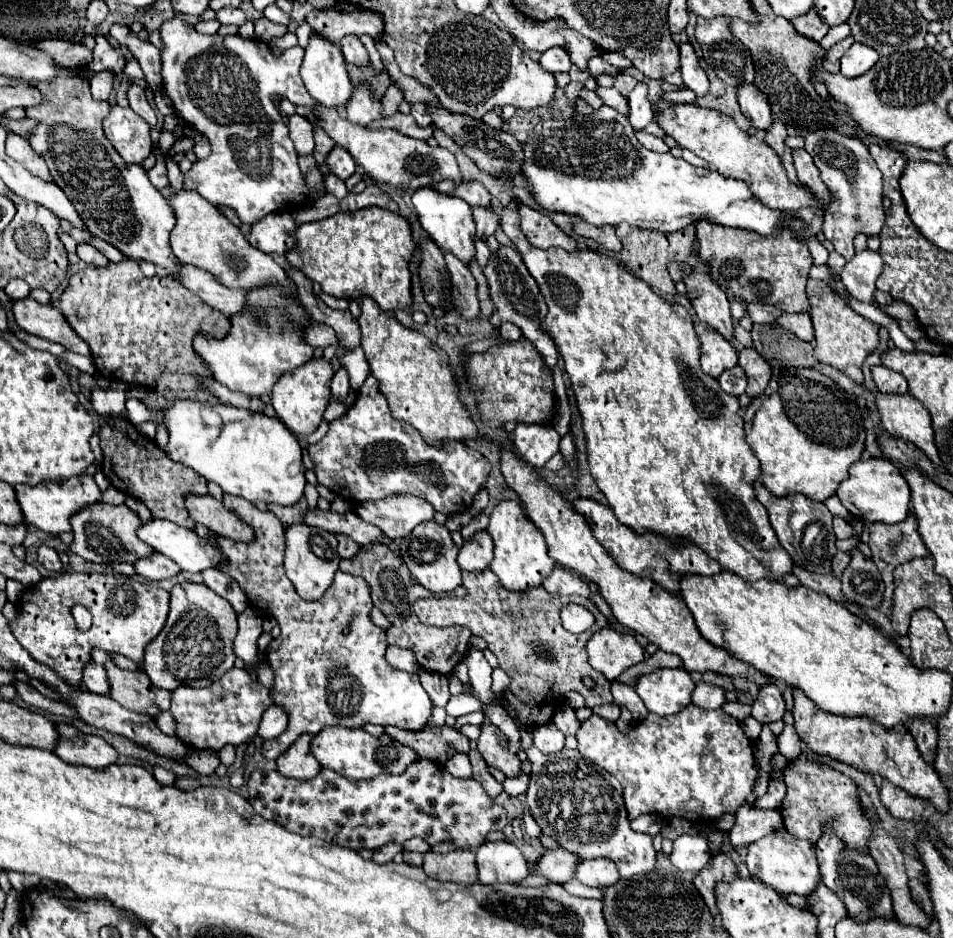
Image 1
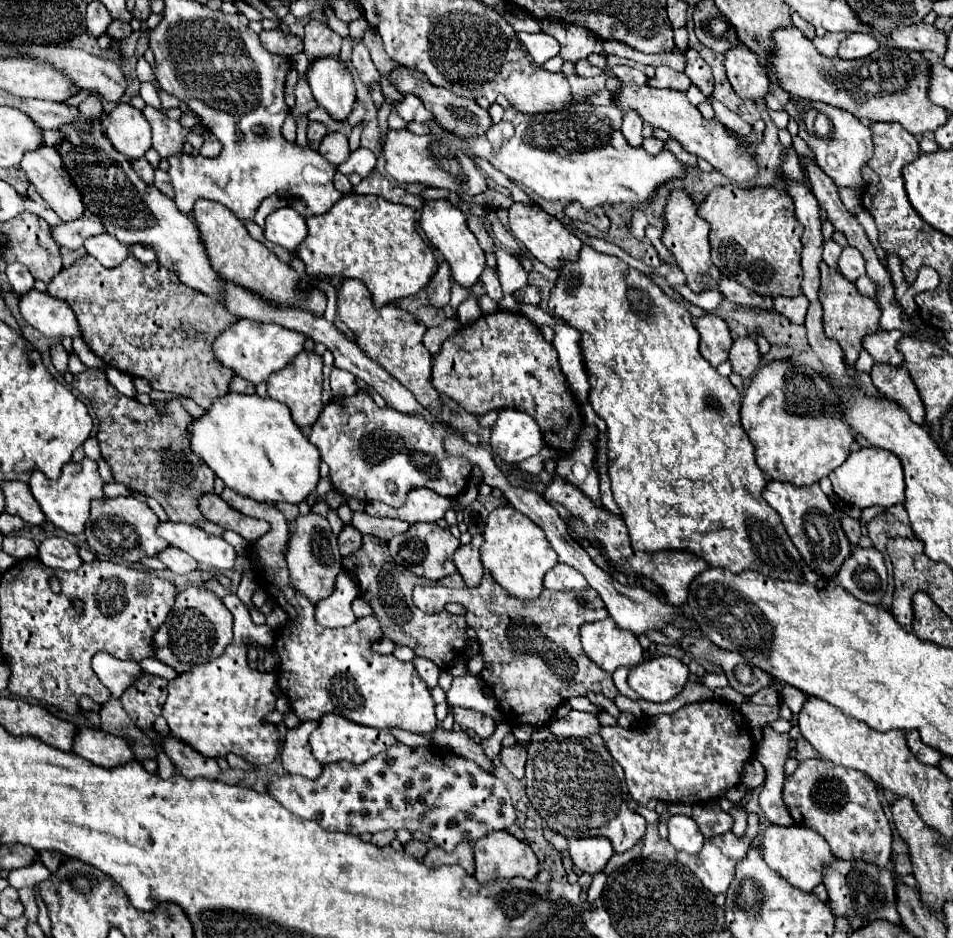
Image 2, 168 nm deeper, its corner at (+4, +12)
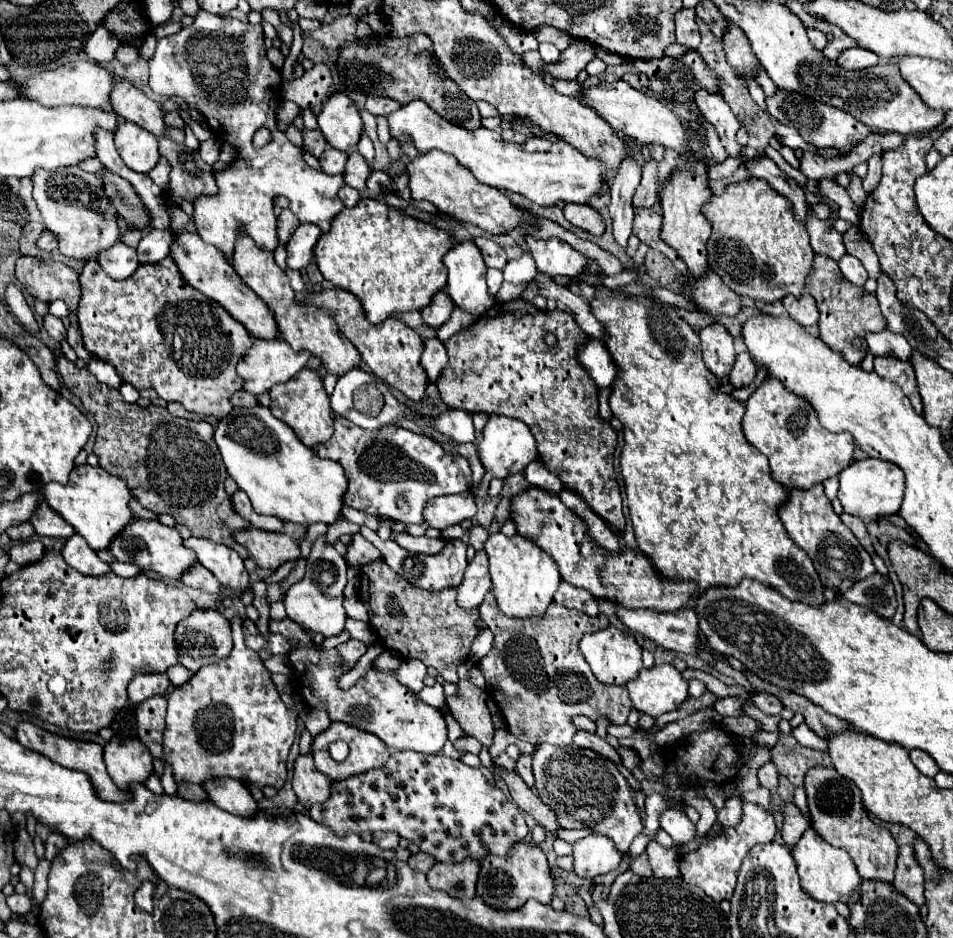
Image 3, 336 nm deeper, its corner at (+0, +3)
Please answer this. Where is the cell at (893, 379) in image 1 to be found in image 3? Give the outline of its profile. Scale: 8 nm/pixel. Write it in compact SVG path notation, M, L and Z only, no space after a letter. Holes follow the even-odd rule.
M889 330L865 336L869 350L873 356L897 356L897 360L909 360L911 346L901 334L893 334Z

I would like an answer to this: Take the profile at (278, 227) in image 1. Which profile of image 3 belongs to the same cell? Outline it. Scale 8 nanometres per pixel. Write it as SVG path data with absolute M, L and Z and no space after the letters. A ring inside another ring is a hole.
M299 224L287 242L287 266L303 270L313 260L313 246L321 230L315 224Z

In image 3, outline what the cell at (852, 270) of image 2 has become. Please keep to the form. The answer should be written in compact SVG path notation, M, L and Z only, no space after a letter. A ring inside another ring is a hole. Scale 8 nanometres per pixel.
M845 254L841 260L839 260L839 268L841 268L841 274L855 286L863 286L867 282L867 270L865 266L861 264L861 260L857 260L855 256L849 256Z

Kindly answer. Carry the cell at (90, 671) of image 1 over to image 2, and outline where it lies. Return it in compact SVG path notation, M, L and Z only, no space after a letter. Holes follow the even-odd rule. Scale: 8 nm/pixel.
M97 653L93 657L93 671L115 699L119 699L143 675L139 663L121 661L109 653Z

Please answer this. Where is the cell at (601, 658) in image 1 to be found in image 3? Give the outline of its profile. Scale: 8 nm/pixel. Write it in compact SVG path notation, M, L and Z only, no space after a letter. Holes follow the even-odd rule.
M607 626L605 630L599 630L595 634L585 634L579 642L579 650L589 662L595 678L605 684L627 684L629 680L637 678L639 670L643 668L641 646L635 642L635 636L615 626Z

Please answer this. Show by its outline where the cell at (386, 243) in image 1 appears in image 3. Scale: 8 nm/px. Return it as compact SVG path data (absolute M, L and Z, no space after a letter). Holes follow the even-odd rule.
M361 198L357 206L343 208L333 218L331 230L321 234L313 248L323 278L355 294L373 324L395 316L395 312L423 310L431 296L447 284L447 268L441 260L453 246L449 234L433 224L407 214L401 214L399 224L393 224L387 212L391 212L391 206L385 202Z

